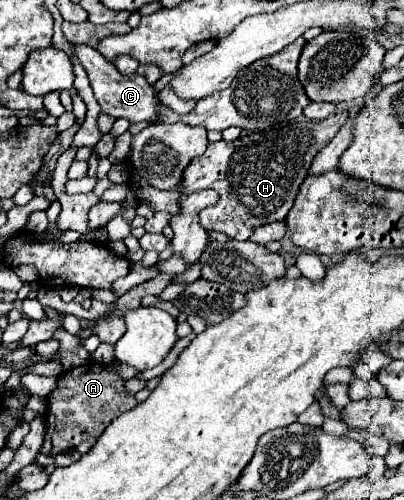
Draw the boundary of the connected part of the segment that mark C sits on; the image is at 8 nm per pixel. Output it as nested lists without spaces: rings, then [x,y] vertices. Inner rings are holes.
[[[71,44],[73,48],[73,56],[81,62],[81,66],[87,70],[89,80],[91,80],[91,88],[95,92],[95,98],[101,106],[103,114],[109,114],[113,118],[127,118],[129,122],[139,122],[139,120],[155,120],[157,118],[157,94],[153,92],[151,84],[145,80],[145,76],[139,74],[131,74],[131,76],[123,76],[117,72],[117,68],[105,60],[95,48],[87,46],[87,44]]]

